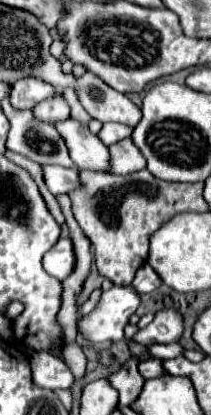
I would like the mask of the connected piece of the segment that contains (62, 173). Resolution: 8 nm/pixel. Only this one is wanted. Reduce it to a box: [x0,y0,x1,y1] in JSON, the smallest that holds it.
[42,164,78,194]

